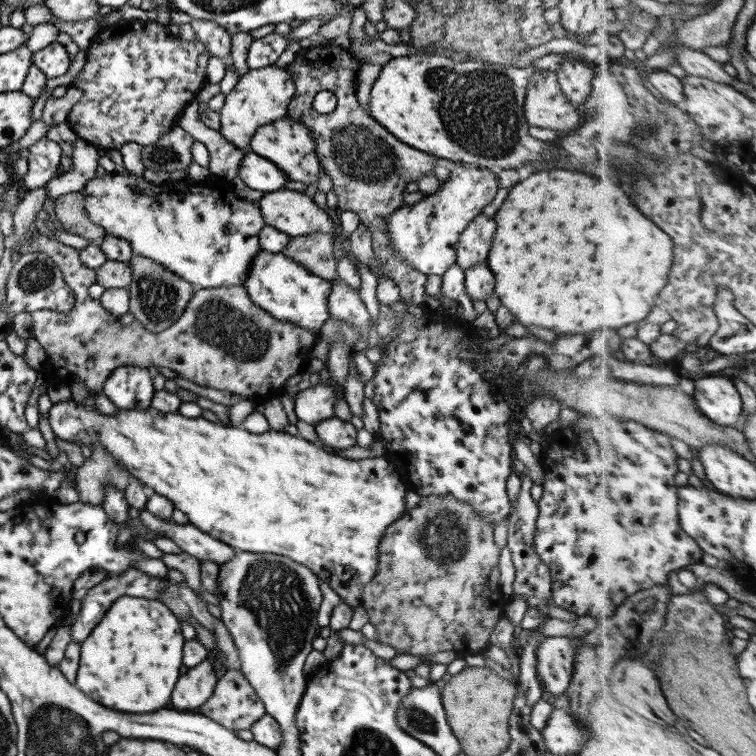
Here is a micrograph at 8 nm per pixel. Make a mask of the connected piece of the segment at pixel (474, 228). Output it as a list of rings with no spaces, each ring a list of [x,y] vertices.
[[[481,213],[475,216],[474,220],[460,233],[456,243],[455,264],[461,270],[467,270],[469,266],[483,263],[487,259],[491,234],[495,230],[492,217],[485,217]]]

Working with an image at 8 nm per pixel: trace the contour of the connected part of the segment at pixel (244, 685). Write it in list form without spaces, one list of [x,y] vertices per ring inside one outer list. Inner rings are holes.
[[[240,670],[220,671],[211,697],[195,712],[231,731],[250,730],[266,714]]]

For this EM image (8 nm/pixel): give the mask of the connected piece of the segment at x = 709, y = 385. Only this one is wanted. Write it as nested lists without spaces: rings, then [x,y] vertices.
[[[707,376],[697,380],[695,400],[702,411],[721,426],[738,426],[744,417],[742,393],[737,392],[729,378]]]

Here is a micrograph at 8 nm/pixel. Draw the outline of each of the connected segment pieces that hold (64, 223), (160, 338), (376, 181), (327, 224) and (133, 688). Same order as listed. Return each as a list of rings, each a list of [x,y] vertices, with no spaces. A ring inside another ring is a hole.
[[[80,191],[65,193],[54,198],[53,212],[65,232],[80,236],[91,245],[100,247],[104,231],[88,220],[84,210],[83,194]]]
[[[35,232],[35,236],[29,236],[31,240],[27,240],[27,242],[23,242],[21,247],[18,250],[20,255],[26,253],[42,253],[45,254],[49,259],[52,260],[58,267],[60,272],[62,273],[64,282],[67,286],[70,287],[72,292],[73,300],[71,310],[67,312],[67,314],[63,314],[63,312],[55,312],[53,310],[41,309],[34,310],[29,312],[31,315],[31,336],[43,347],[45,351],[45,361],[41,367],[41,370],[38,372],[40,376],[43,378],[43,382],[46,387],[54,386],[56,388],[69,388],[69,386],[73,383],[73,381],[82,381],[84,386],[88,391],[88,396],[86,400],[88,400],[89,405],[94,404],[94,395],[97,393],[103,392],[103,381],[110,375],[110,372],[117,367],[122,366],[135,366],[149,369],[149,367],[155,366],[163,366],[163,368],[169,368],[175,372],[179,377],[185,378],[185,380],[190,380],[193,384],[197,384],[197,386],[205,386],[205,388],[215,388],[215,390],[228,390],[232,394],[245,394],[245,390],[249,390],[249,392],[253,391],[253,388],[259,388],[259,393],[255,393],[257,399],[261,396],[271,396],[272,394],[276,394],[278,391],[281,391],[285,385],[285,382],[291,376],[295,376],[298,372],[301,371],[301,365],[305,364],[310,358],[314,348],[314,341],[317,336],[312,331],[308,331],[307,329],[303,329],[303,327],[299,327],[299,325],[295,325],[295,323],[291,323],[291,321],[277,320],[274,316],[271,316],[269,313],[265,312],[262,308],[255,306],[247,297],[246,291],[242,286],[231,286],[231,287],[217,287],[217,288],[207,288],[207,289],[195,289],[194,294],[187,302],[187,306],[183,308],[183,312],[181,312],[181,316],[169,326],[169,328],[163,329],[161,332],[149,332],[147,329],[143,328],[139,322],[132,319],[129,324],[125,324],[125,326],[121,326],[119,324],[119,317],[115,317],[111,315],[110,312],[107,312],[104,309],[99,299],[93,300],[93,298],[89,297],[88,288],[95,282],[95,269],[93,268],[85,268],[81,261],[79,261],[79,252],[75,250],[75,248],[71,248],[71,246],[65,246],[65,244],[61,244],[53,237],[49,238],[49,236],[45,236],[43,234],[39,234],[39,232]]]
[[[323,44],[321,47],[300,49],[286,68],[295,84],[286,116],[297,120],[311,132],[317,160],[332,182],[336,206],[340,211],[351,211],[359,217],[360,224],[370,233],[372,253],[383,268],[382,274],[397,286],[401,300],[416,304],[424,312],[431,310],[444,314],[439,302],[425,293],[426,276],[416,272],[390,248],[386,232],[387,217],[404,204],[402,194],[405,186],[409,182],[417,183],[425,174],[433,174],[431,170],[441,160],[397,140],[368,111],[359,107],[355,97],[355,74],[360,66],[349,54],[349,47]],[[319,90],[330,90],[335,95],[334,110],[328,114],[319,114],[311,106],[313,96]]]
[[[283,187],[263,193],[258,204],[263,223],[290,238],[315,232],[329,234],[333,238],[337,235],[329,216],[304,192]]]
[[[119,596],[103,620],[81,642],[75,686],[101,706],[143,714],[163,708],[179,676],[182,634],[175,615],[155,599]]]

